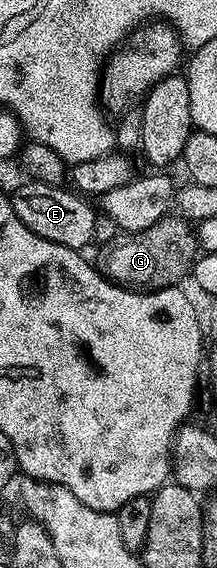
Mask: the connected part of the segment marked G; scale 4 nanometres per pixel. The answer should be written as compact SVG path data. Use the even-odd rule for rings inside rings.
M180 216L160 218L151 224L151 228L143 228L143 232L121 232L116 236L118 238L111 239L102 248L99 269L114 284L128 290L152 292L177 286L184 278L190 277L193 264L199 257L199 243L194 227Z

